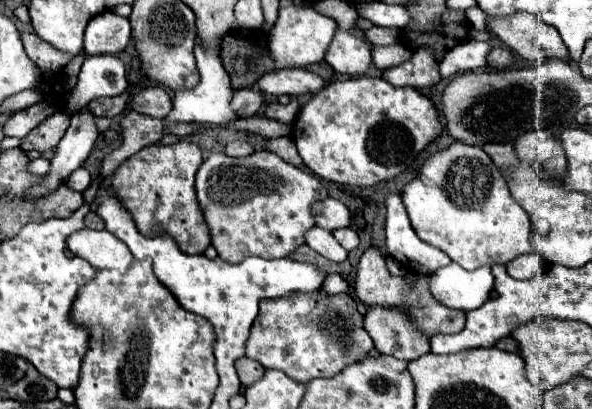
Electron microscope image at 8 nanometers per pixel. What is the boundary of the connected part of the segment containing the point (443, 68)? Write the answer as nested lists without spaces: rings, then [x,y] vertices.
[[[477,40],[463,42],[459,44],[459,48],[453,48],[451,52],[447,52],[447,58],[439,64],[439,72],[443,78],[449,78],[457,72],[485,68],[489,52],[491,52],[491,46],[487,42],[477,42]]]

